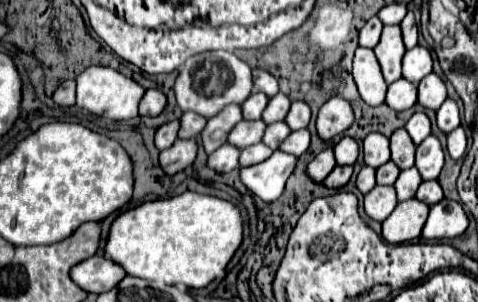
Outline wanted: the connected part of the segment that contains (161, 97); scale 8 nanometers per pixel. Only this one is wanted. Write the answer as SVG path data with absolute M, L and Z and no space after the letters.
M149 89L139 103L139 115L159 115L167 105L167 97L159 89Z

